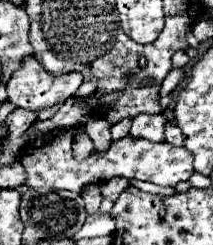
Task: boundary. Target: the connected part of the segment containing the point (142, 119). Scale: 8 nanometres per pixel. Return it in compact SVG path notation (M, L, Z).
M144 113L144 115L136 115L130 135L134 137L142 137L148 141L164 141L164 127L166 127L168 119L162 113Z

